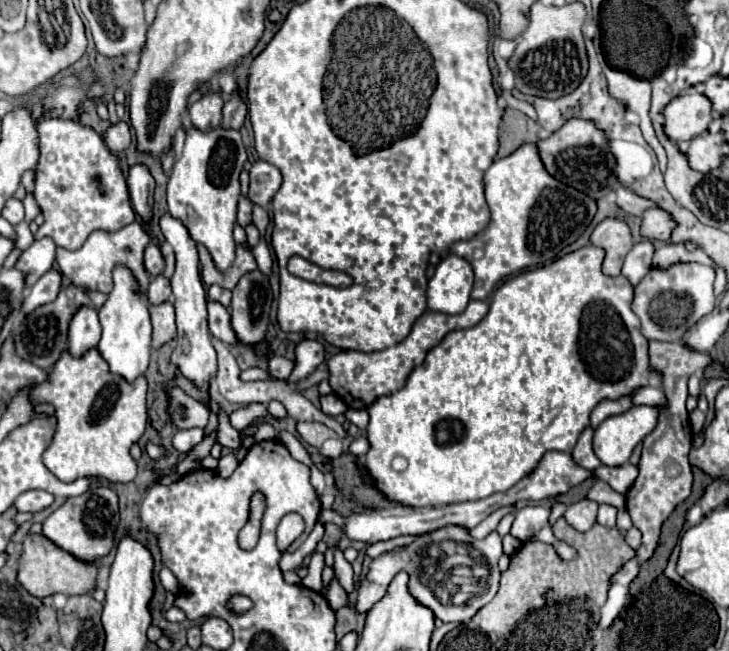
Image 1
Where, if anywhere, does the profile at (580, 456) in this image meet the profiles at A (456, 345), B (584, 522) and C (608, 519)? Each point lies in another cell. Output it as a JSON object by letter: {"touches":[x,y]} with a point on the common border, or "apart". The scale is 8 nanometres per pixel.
{"A":{"touches":[578,438]},"B":"apart","C":"apart"}

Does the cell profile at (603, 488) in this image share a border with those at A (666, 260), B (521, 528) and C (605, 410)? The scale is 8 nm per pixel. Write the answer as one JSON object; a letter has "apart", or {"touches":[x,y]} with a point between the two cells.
{"A":"apart","B":"apart","C":"apart"}

